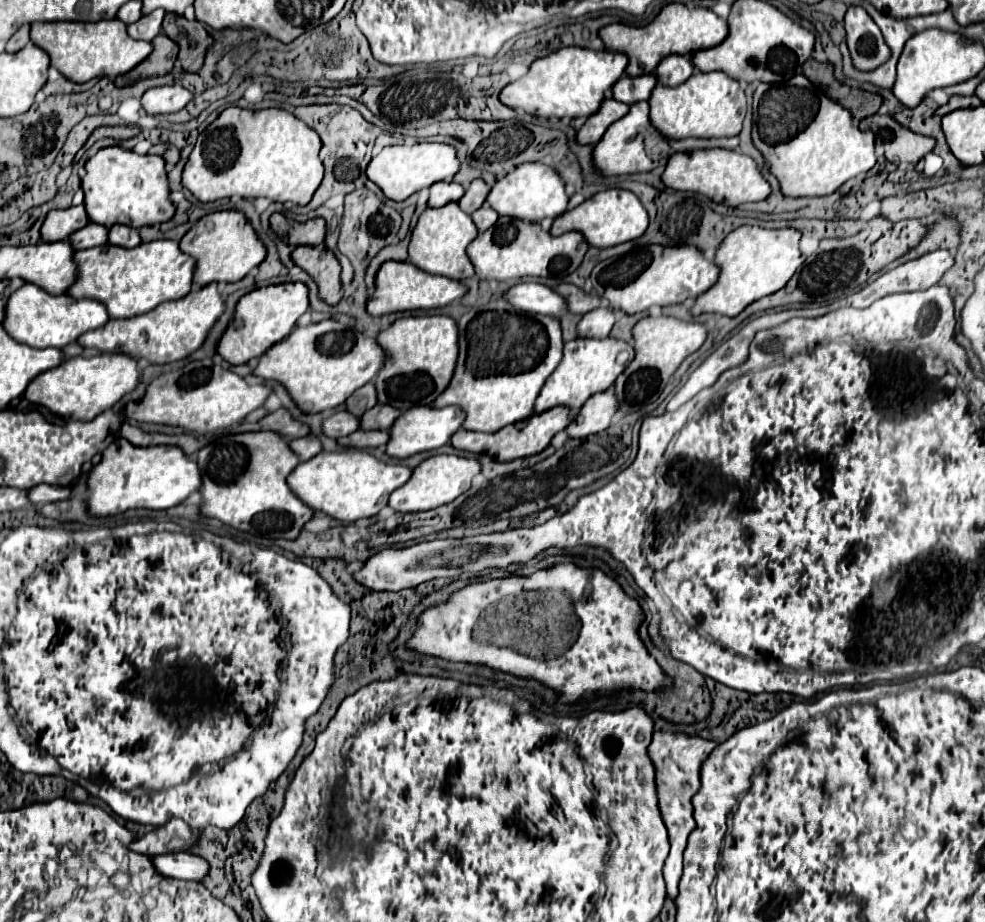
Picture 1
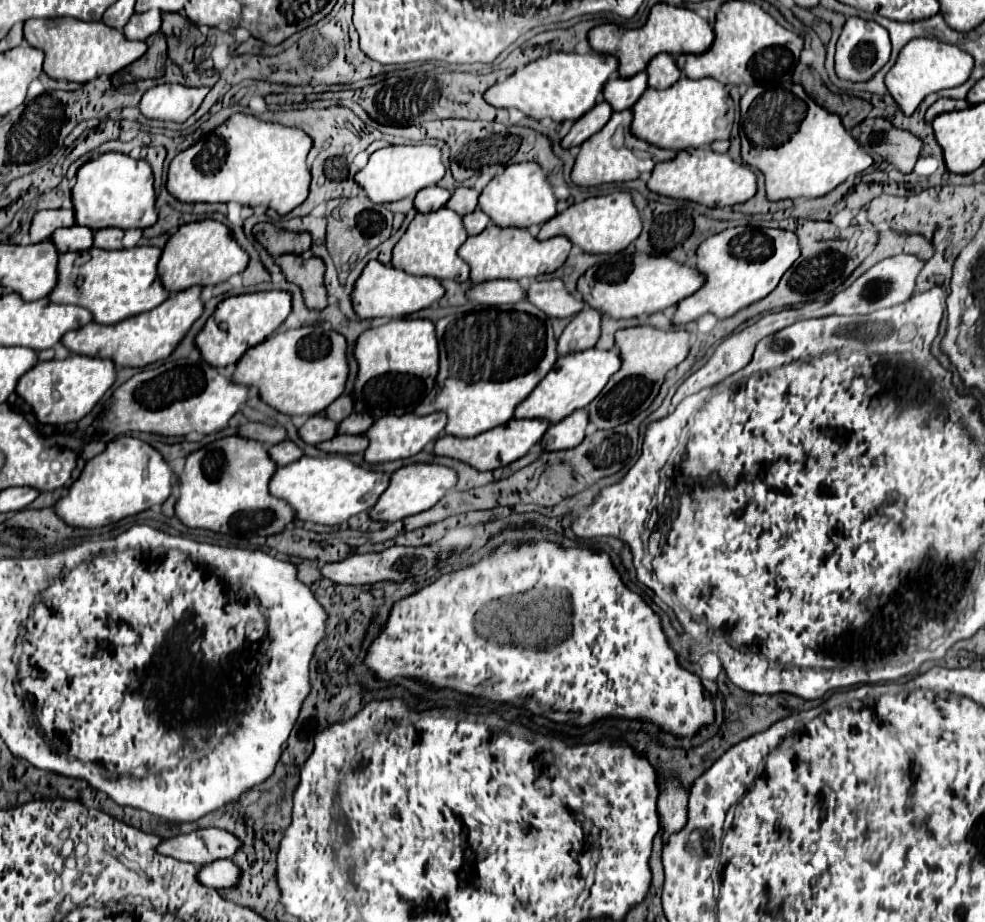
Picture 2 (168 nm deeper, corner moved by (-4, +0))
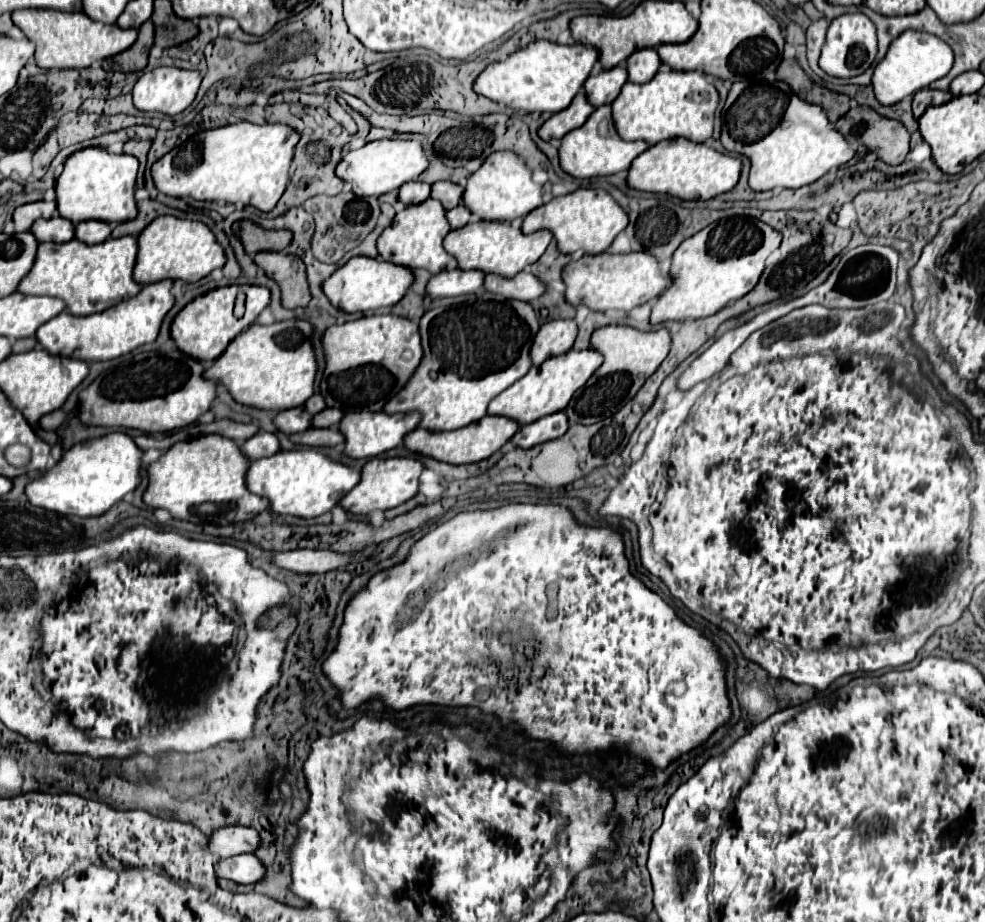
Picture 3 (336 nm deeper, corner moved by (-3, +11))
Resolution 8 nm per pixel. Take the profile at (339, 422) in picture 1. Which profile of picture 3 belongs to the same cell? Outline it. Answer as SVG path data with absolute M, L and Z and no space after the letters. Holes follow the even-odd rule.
M290 408L290 410L282 410L278 412L272 422L274 426L284 432L284 434L294 434L294 432L302 432L310 428L310 414L304 408Z

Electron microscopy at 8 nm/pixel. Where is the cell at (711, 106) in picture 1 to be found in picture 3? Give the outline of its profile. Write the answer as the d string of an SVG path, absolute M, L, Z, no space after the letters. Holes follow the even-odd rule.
M660 68L658 74L646 84L622 86L622 92L612 102L612 118L620 138L644 140L658 144L668 138L688 138L692 142L706 142L712 138L714 110L718 106L718 92L702 72L676 72Z

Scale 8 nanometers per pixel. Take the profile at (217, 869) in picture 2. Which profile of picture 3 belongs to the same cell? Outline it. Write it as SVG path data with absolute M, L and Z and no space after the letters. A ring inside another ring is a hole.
M242 854L234 858L226 858L214 864L216 876L228 878L236 884L256 884L264 878L266 868L254 854Z

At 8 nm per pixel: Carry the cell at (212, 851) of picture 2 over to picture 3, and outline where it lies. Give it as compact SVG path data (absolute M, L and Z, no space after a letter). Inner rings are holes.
M228 826L216 830L208 844L214 858L230 858L238 854L252 854L260 846L260 836L254 828Z

